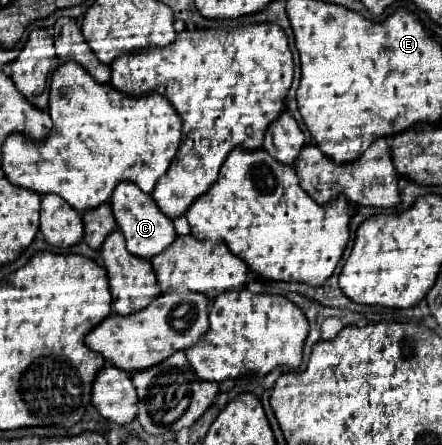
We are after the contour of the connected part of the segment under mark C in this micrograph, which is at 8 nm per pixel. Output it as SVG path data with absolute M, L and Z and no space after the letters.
M119 182L119 186L113 190L113 196L111 196L111 208L117 220L117 226L127 240L127 250L135 256L151 258L163 252L177 236L173 222L165 214L161 214L153 198L149 194L143 194L143 190L139 190L139 186L135 186L133 182Z

